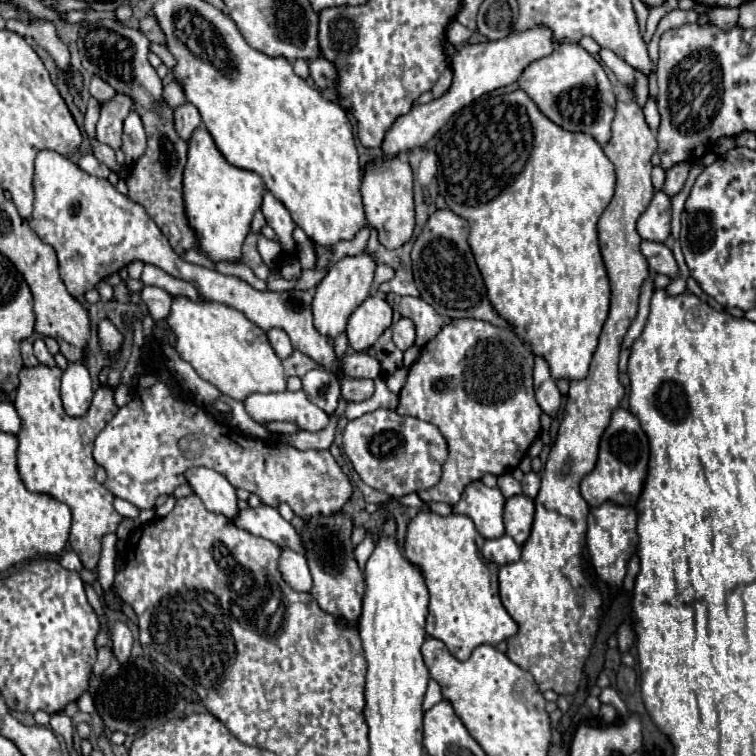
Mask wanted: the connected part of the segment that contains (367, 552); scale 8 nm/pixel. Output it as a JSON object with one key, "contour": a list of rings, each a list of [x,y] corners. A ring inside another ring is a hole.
{"contour":[[[369,532],[366,534],[364,540],[356,547],[354,552],[358,566],[361,570],[364,570],[365,564],[369,559],[369,556],[372,554],[374,547],[373,535]]]}

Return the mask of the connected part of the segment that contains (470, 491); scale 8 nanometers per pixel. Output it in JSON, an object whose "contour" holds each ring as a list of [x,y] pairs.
{"contour":[[[477,480],[465,488],[465,494],[457,506],[453,506],[453,512],[469,516],[483,538],[501,538],[501,534],[505,534],[503,506],[505,496],[499,488],[489,488]]]}

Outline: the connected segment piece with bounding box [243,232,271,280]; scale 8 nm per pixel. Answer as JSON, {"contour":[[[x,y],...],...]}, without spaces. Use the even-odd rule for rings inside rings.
{"contour":[[[249,232],[249,236],[245,238],[245,244],[243,244],[243,264],[247,264],[253,272],[257,272],[257,278],[261,280],[267,280],[267,276],[271,274],[269,268],[263,264],[259,252],[257,252],[257,238],[259,234],[255,232]]]}

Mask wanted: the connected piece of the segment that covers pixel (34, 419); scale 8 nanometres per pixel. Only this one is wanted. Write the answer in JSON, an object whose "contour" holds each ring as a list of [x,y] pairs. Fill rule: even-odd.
{"contour":[[[23,366],[19,372],[19,386],[13,406],[21,418],[21,430],[17,434],[17,470],[27,490],[51,494],[55,500],[65,502],[71,508],[71,532],[69,544],[79,556],[85,568],[95,568],[101,556],[101,538],[115,532],[123,516],[113,508],[113,494],[95,480],[97,462],[93,460],[93,440],[117,414],[119,406],[113,400],[115,388],[99,388],[93,396],[89,414],[71,418],[65,414],[61,396],[61,370],[49,366]]]}

